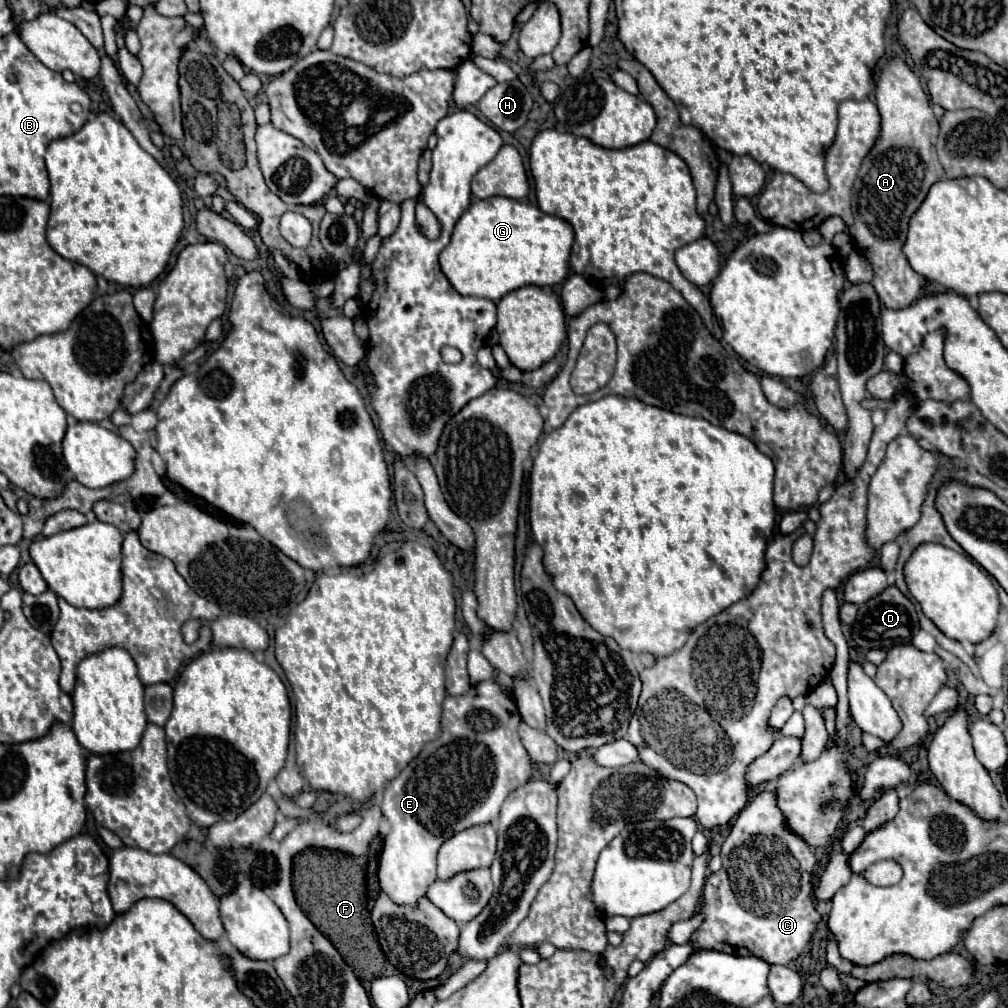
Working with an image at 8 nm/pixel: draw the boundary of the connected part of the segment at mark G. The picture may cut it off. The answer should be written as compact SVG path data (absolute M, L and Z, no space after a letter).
M490 197L474 201L462 213L462 217L454 227L452 241L440 253L440 265L444 275L460 295L486 297L498 303L506 293L526 285L554 287L562 283L564 277L568 275L568 259L572 243L574 243L574 229L566 219L548 215L530 203L522 203L508 197Z

